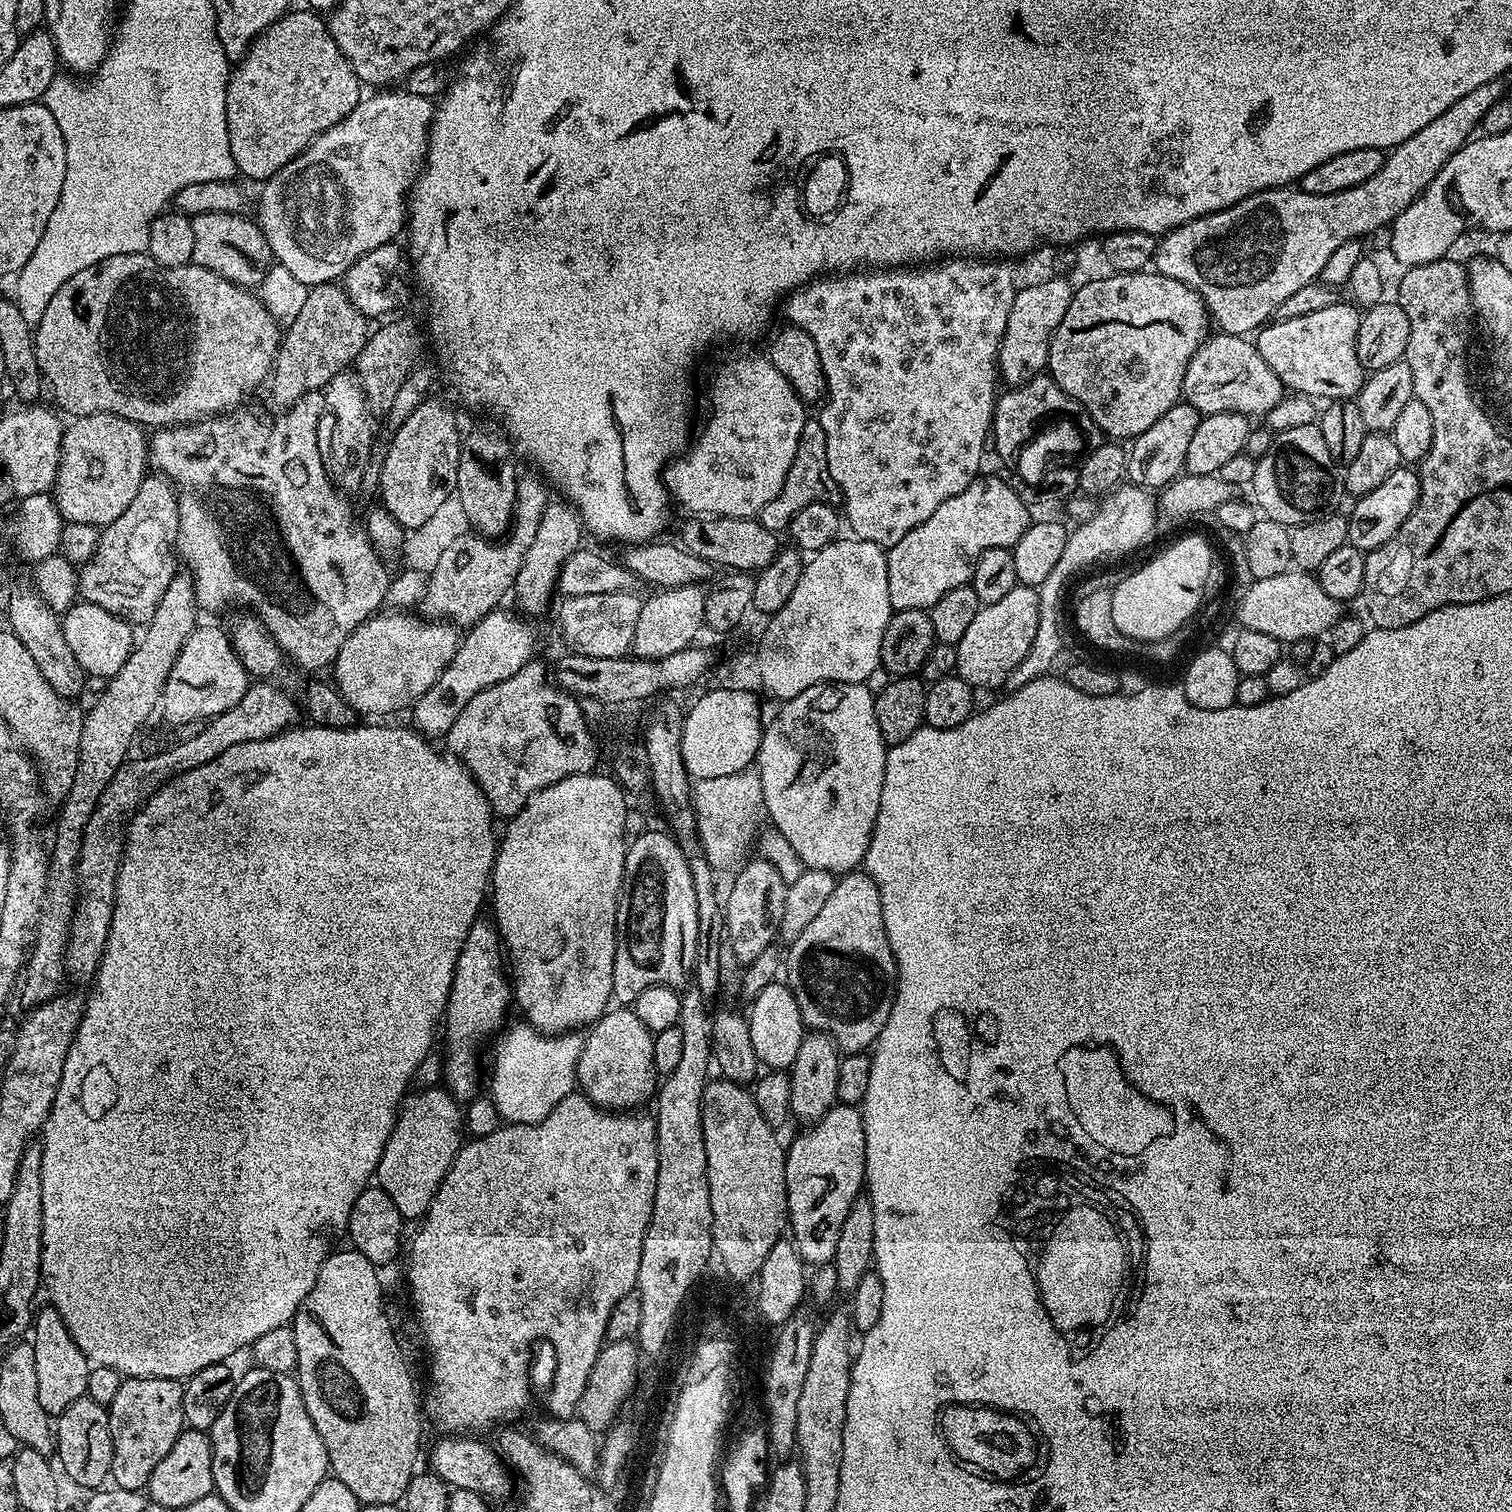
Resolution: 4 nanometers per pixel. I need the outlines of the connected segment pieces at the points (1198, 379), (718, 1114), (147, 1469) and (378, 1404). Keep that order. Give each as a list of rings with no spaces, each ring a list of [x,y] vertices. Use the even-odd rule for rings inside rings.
[[[1209,335],[1194,358],[1190,358],[1190,366],[1186,366],[1183,399],[1204,416],[1237,412],[1249,418],[1263,418],[1285,395],[1286,389],[1278,374],[1266,366],[1255,343],[1243,336]]]
[[[716,1078],[709,1081],[707,1087],[703,1090],[703,1142],[705,1143],[706,1158],[707,1158],[707,1185],[710,1187],[710,1210],[711,1210],[711,1228],[712,1228],[712,1244],[713,1251],[717,1259],[721,1259],[721,1267],[725,1275],[732,1272],[732,1262],[763,1262],[766,1260],[766,1255],[770,1254],[770,1250],[776,1245],[777,1241],[783,1235],[788,1224],[788,1191],[786,1190],[786,1174],[785,1174],[785,1158],[786,1150],[783,1143],[780,1144],[776,1138],[777,1133],[772,1129],[765,1119],[762,1118],[761,1112],[757,1108],[751,1093],[740,1084],[735,1084],[732,1081]]]
[[[137,1376],[121,1379],[118,1394],[108,1408],[114,1446],[110,1480],[115,1487],[135,1492],[147,1489],[154,1466],[158,1466],[158,1462],[170,1454],[170,1446],[174,1446],[180,1433],[185,1431],[183,1393],[184,1385],[179,1380]]]
[[[347,1250],[348,1252],[333,1251],[327,1256],[318,1270],[318,1278],[306,1294],[302,1306],[298,1306],[296,1316],[290,1325],[294,1334],[294,1346],[298,1346],[298,1358],[294,1369],[294,1379],[300,1386],[302,1402],[306,1402],[306,1414],[310,1414],[310,1422],[314,1422],[314,1430],[322,1438],[322,1446],[326,1446],[328,1467],[331,1475],[340,1480],[358,1498],[361,1505],[365,1504],[396,1504],[403,1501],[404,1492],[408,1483],[412,1481],[416,1468],[416,1455],[420,1452],[420,1412],[422,1416],[422,1400],[416,1397],[416,1384],[412,1381],[412,1372],[400,1353],[400,1344],[396,1341],[396,1332],[392,1329],[392,1320],[384,1309],[384,1288],[376,1277],[377,1265],[369,1262],[361,1252]]]

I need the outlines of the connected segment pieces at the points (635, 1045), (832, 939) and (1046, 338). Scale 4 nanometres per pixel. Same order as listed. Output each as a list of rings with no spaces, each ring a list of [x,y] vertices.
[[[628,1006],[613,1007],[605,1011],[587,1032],[577,1062],[579,1091],[605,1110],[636,1110],[639,1104],[647,1100],[649,1103],[658,1088],[652,1041],[654,1033],[638,1022],[638,1014]]]
[[[853,870],[843,873],[835,881],[833,893],[823,903],[822,910],[811,919],[810,924],[798,934],[798,938],[790,944],[787,950],[789,952],[786,952],[786,976],[788,972],[786,983],[788,989],[794,994],[794,1002],[798,1002],[798,1010],[804,1019],[805,1029],[822,1036],[829,1036],[841,1053],[868,1052],[875,1045],[878,1034],[882,1034],[882,1026],[886,1026],[886,1018],[890,1018],[892,999],[896,996],[896,959],[890,950],[890,942],[886,938],[886,928],[882,922],[882,900],[876,883],[868,877],[867,872]]]
[[[1061,278],[1017,291],[1014,306],[1010,306],[1010,318],[1006,322],[1006,334],[1000,343],[998,357],[998,372],[1005,385],[1023,384],[1047,369],[1052,335],[1058,330],[1062,318],[1066,318],[1066,310],[1070,310],[1074,288],[1067,282]]]

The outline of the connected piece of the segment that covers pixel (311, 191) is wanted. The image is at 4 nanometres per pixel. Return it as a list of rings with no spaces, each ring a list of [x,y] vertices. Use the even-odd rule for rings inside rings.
[[[380,90],[377,92],[380,93],[370,97],[369,100],[368,97],[361,98],[358,106],[354,106],[354,110],[350,110],[350,114],[346,114],[346,118],[342,118],[342,122],[330,126],[330,130],[313,138],[306,146],[306,150],[302,150],[302,154],[298,154],[293,160],[286,162],[286,166],[282,166],[282,170],[278,170],[270,179],[259,185],[260,201],[256,204],[254,220],[259,224],[260,232],[270,246],[272,259],[277,265],[285,267],[298,282],[307,286],[339,281],[343,277],[344,271],[354,262],[358,262],[358,258],[362,258],[362,254],[370,254],[370,250],[378,250],[378,246],[393,243],[397,239],[396,235],[399,232],[401,235],[402,229],[405,227],[406,201],[413,184],[416,183],[416,177],[421,171],[422,161],[428,154],[428,130],[432,127],[434,119],[434,104],[427,96],[410,94],[403,90]]]

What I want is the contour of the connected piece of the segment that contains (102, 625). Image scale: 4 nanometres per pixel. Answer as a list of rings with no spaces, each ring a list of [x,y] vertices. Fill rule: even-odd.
[[[87,602],[73,603],[72,607],[63,613],[60,621],[62,634],[70,650],[74,654],[81,673],[92,676],[104,676],[111,678],[122,670],[122,666],[128,661],[128,655],[134,651],[134,636],[132,640],[133,625],[119,616],[102,610],[100,606],[94,606]]]

